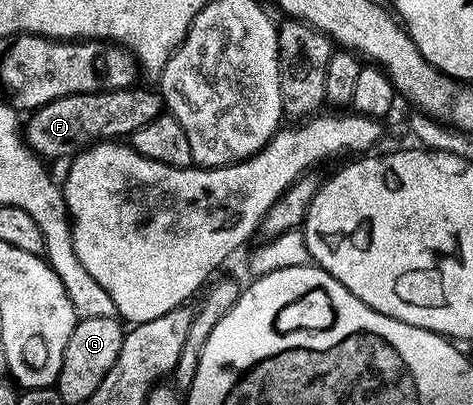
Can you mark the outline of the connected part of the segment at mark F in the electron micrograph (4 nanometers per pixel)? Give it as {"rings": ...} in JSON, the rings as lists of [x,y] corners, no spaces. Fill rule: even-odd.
{"rings":[[[142,86],[60,97],[48,105],[39,107],[37,111],[27,118],[30,119],[27,123],[25,120],[24,142],[35,155],[43,160],[63,159],[63,161],[66,161],[77,155],[80,149],[85,149],[99,141],[118,141],[123,137],[129,137],[133,131],[148,125],[148,121],[152,121],[156,116],[163,114],[164,111],[161,94],[157,90],[149,91],[148,88]]]}

